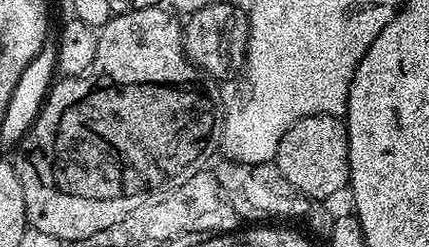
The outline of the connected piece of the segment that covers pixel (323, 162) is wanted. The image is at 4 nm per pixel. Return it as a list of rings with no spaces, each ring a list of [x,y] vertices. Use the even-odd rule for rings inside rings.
[[[316,114],[299,120],[287,131],[283,140],[279,140],[275,164],[279,172],[287,176],[287,184],[306,194],[310,200],[325,200],[321,198],[344,191],[349,184],[349,137],[344,121],[336,114]]]

